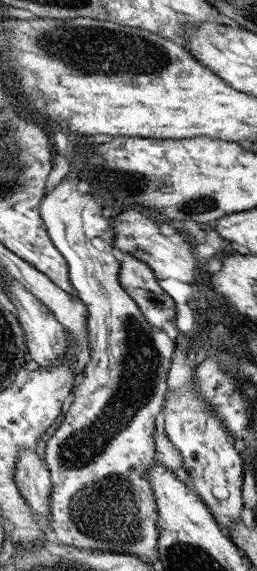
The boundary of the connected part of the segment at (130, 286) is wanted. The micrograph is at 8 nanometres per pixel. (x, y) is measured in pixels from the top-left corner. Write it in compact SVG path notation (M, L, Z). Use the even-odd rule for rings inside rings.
M118 251L121 257L121 271L119 281L127 293L139 304L143 316L152 327L160 330L168 321L174 321L176 316L176 303L174 298L158 285L157 277L150 265L140 261L131 253Z

